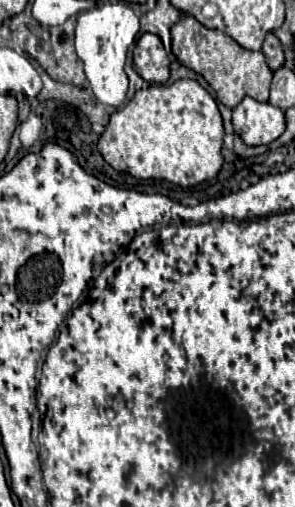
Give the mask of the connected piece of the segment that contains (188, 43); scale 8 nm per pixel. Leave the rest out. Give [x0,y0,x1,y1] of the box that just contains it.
[171,16,273,108]

